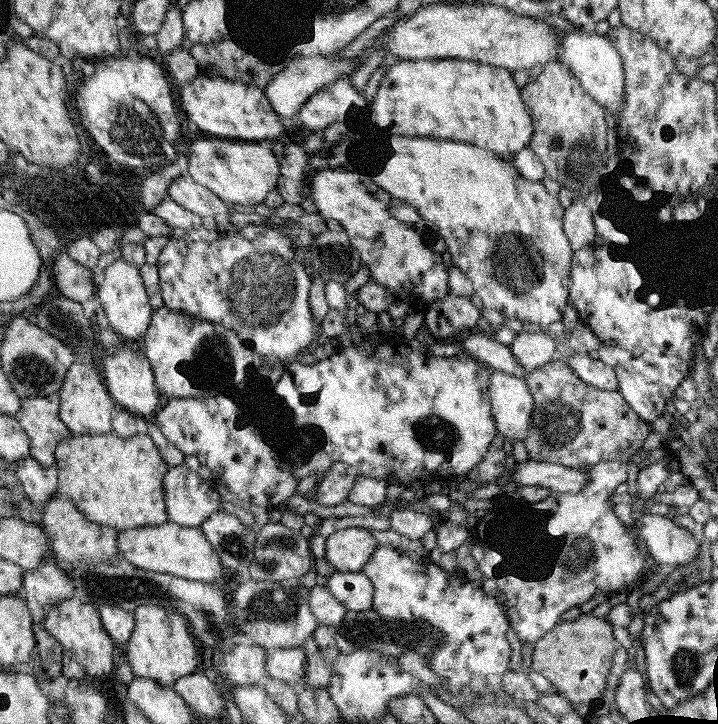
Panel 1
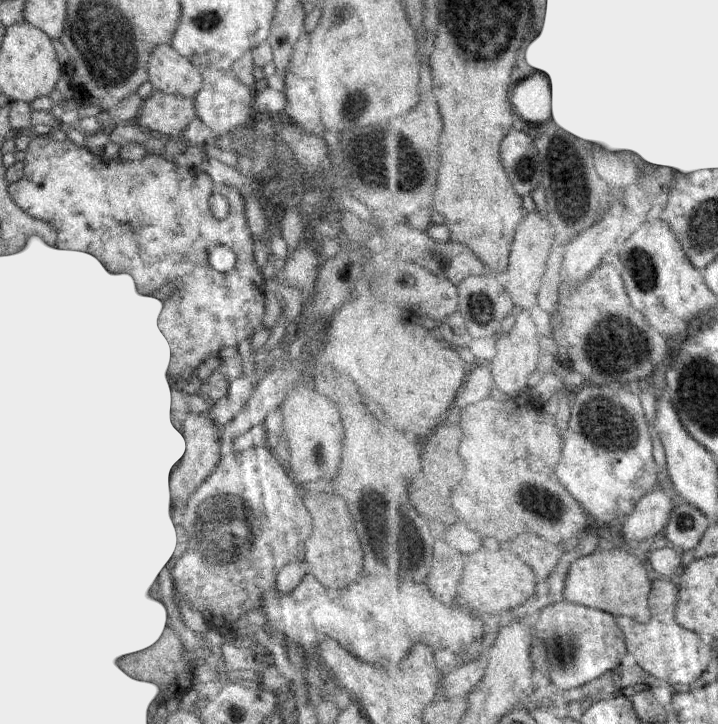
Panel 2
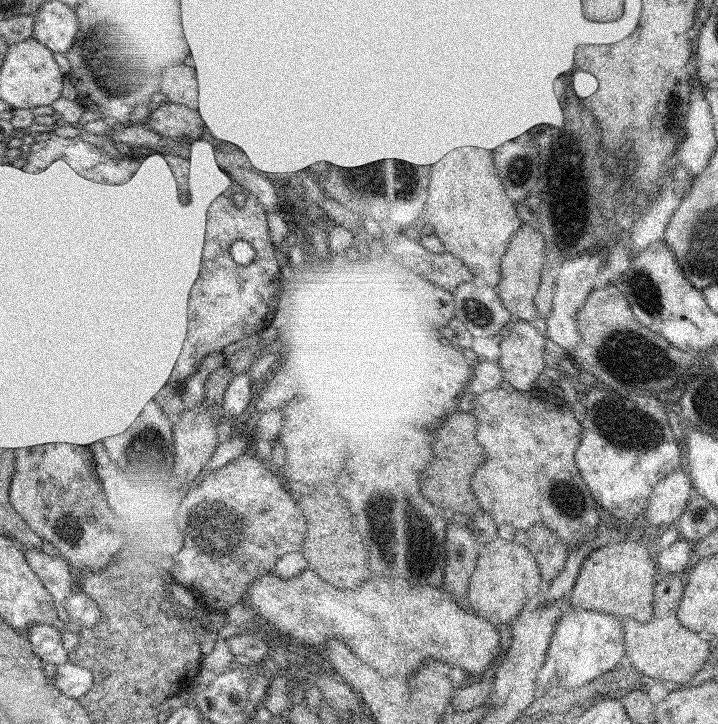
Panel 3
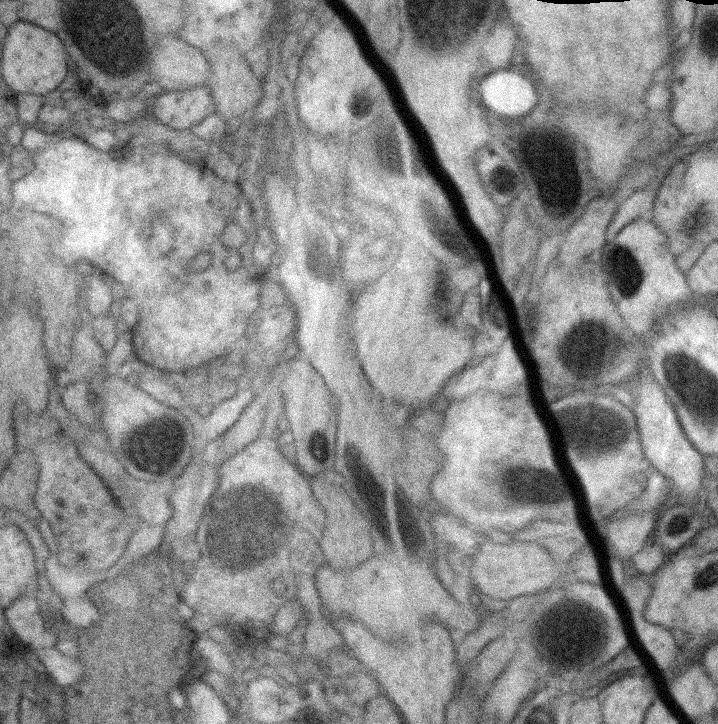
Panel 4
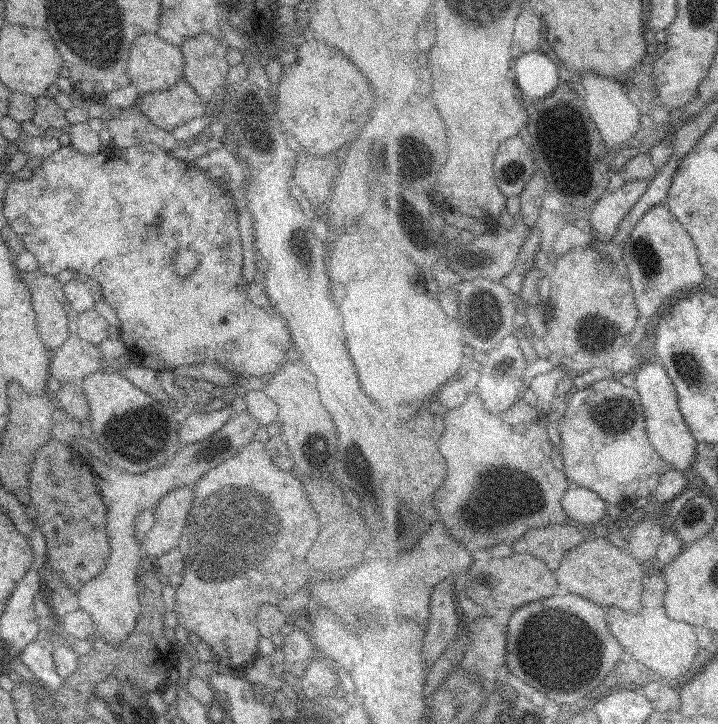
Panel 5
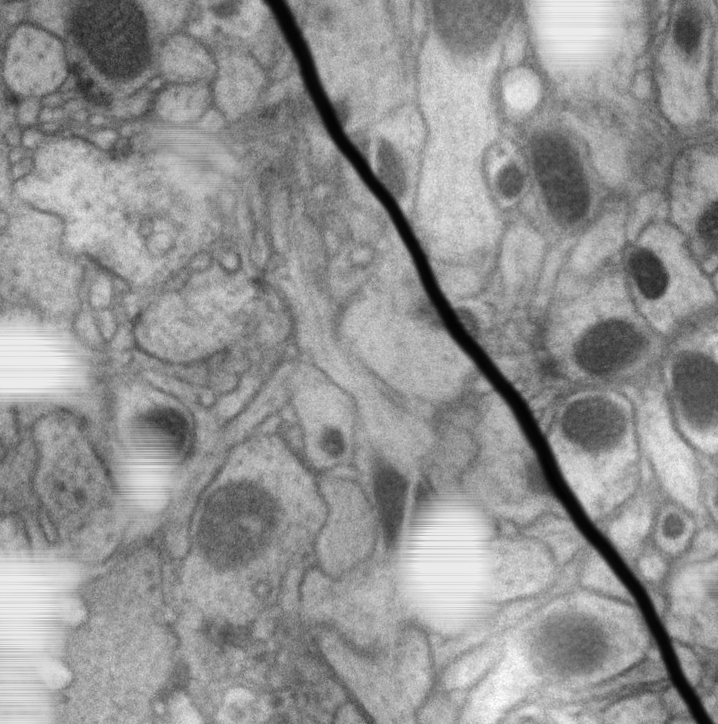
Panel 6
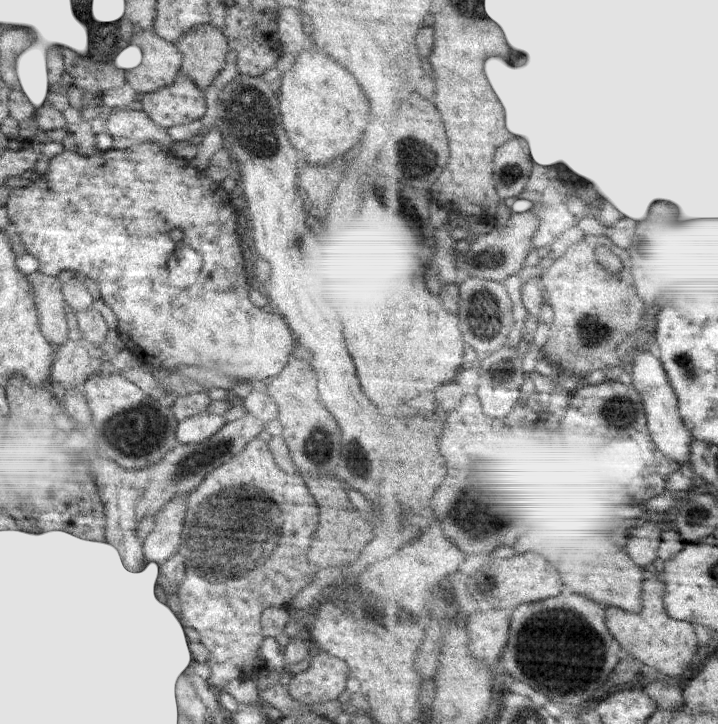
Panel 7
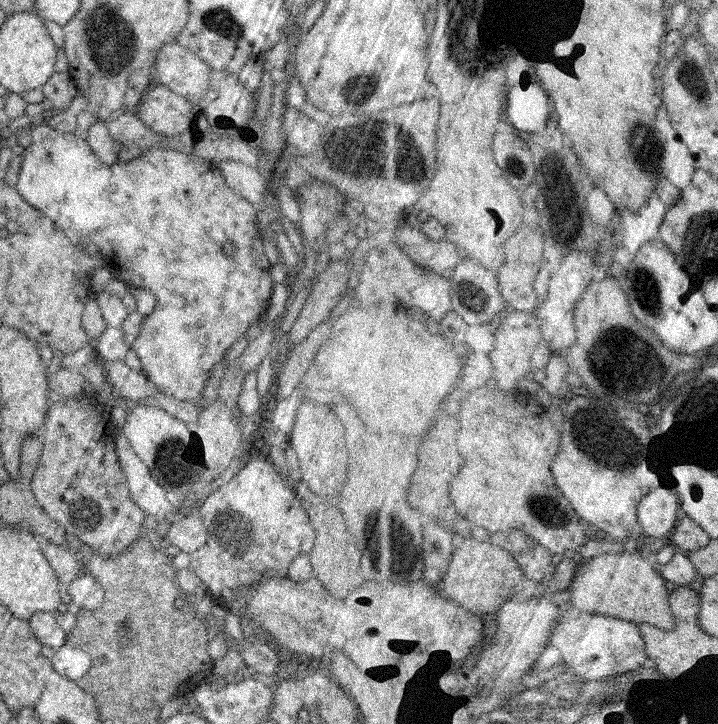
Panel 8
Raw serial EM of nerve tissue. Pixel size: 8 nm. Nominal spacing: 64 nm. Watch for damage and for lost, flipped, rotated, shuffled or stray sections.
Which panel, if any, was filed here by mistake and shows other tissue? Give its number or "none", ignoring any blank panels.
1

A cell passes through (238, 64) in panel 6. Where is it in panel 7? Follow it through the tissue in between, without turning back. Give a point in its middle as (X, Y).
(204, 50)

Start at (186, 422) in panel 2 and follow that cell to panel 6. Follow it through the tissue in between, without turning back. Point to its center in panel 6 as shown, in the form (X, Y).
(208, 456)

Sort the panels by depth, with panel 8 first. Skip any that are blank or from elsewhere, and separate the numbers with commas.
8, 3, 2, 6, 4, 5, 7

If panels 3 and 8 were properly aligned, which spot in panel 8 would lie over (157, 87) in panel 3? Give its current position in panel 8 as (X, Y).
(147, 66)

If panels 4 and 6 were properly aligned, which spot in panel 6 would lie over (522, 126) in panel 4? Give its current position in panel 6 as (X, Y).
(531, 122)

